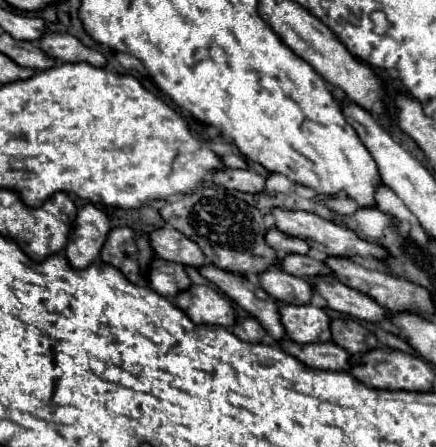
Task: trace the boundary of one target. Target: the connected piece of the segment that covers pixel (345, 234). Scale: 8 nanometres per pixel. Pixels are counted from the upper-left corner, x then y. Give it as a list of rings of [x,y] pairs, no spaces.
[[[274,207],[270,211],[270,215],[274,217],[274,227],[286,235],[294,235],[294,237],[300,237],[304,241],[308,241],[310,247],[326,253],[326,255],[344,255],[344,253],[350,253],[350,255],[360,255],[364,259],[384,259],[388,253],[374,245],[374,243],[368,243],[360,237],[356,237],[354,231],[350,231],[348,227],[344,225],[336,225],[332,221],[326,221],[314,213],[308,213],[308,211],[288,211],[288,209],[280,209],[280,207]]]

